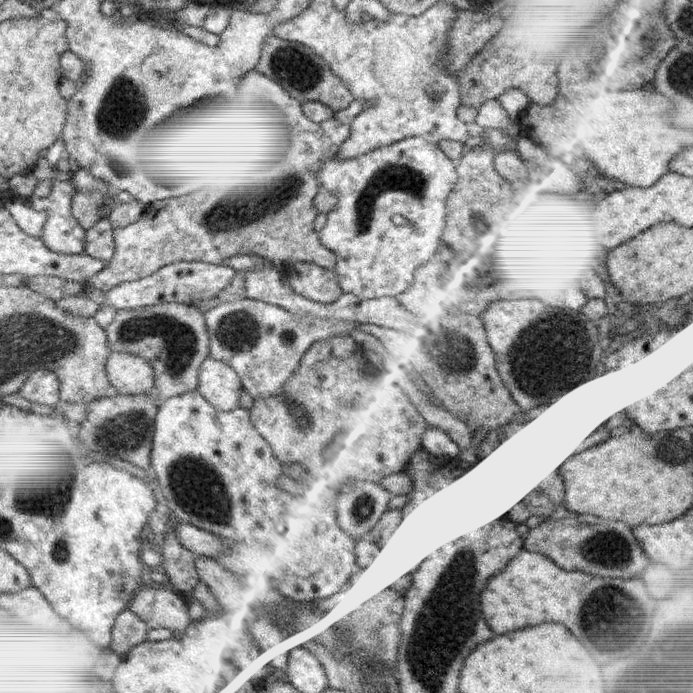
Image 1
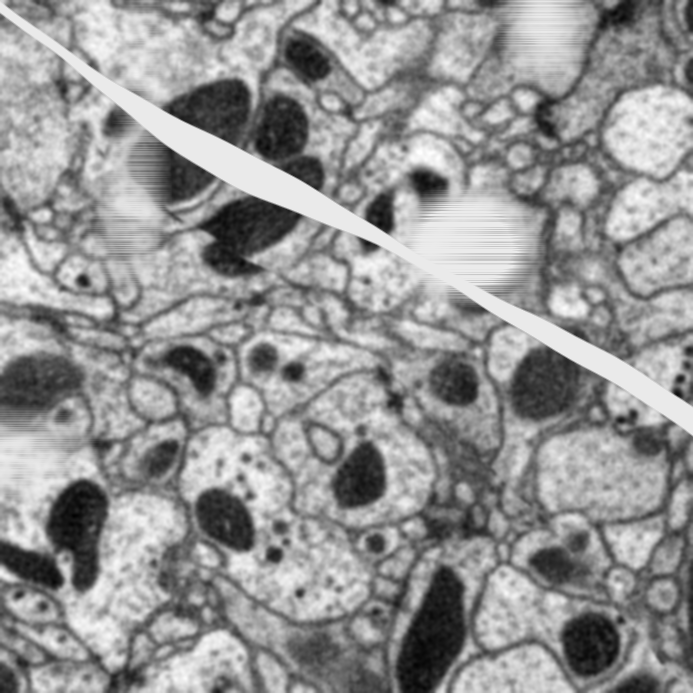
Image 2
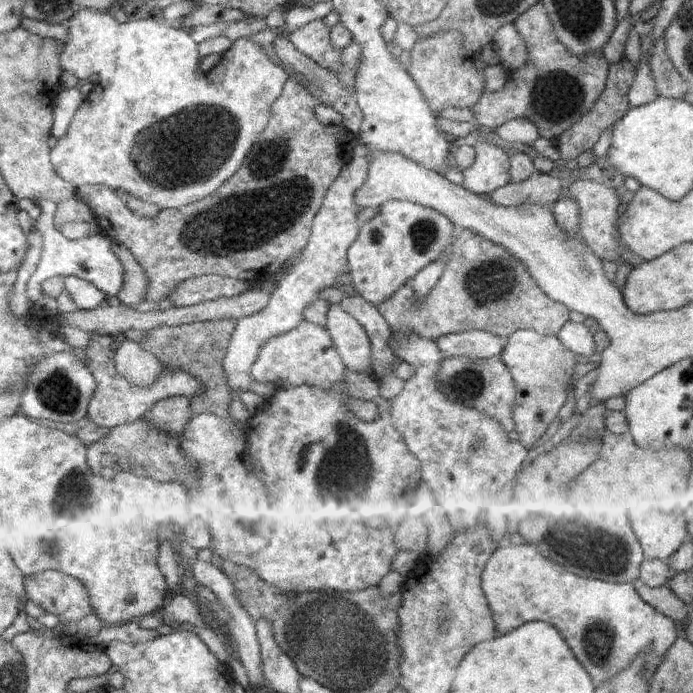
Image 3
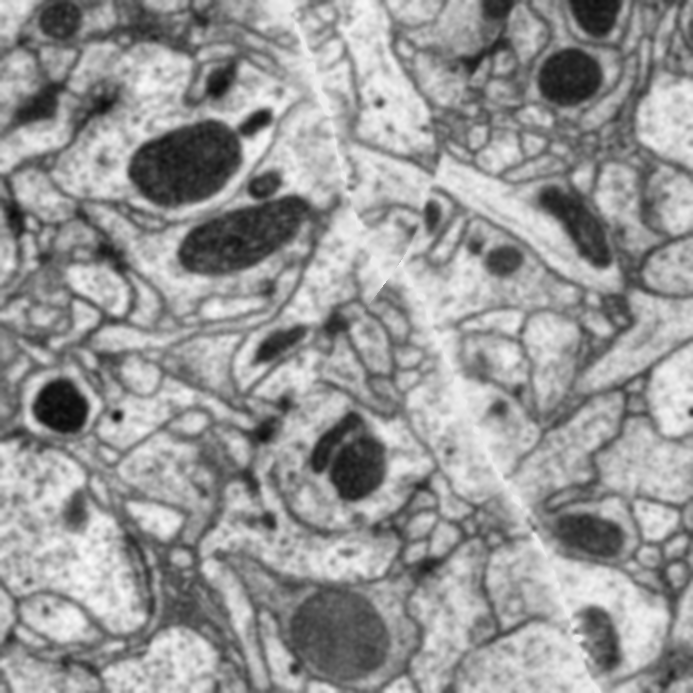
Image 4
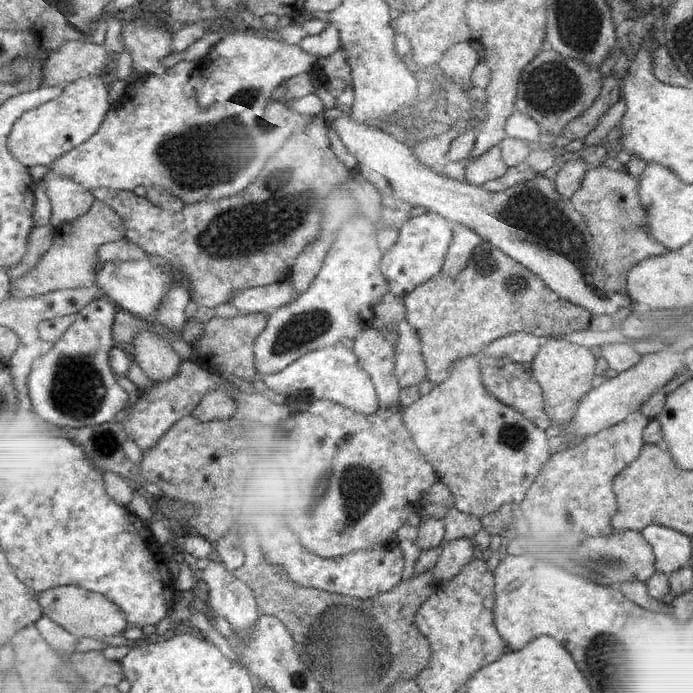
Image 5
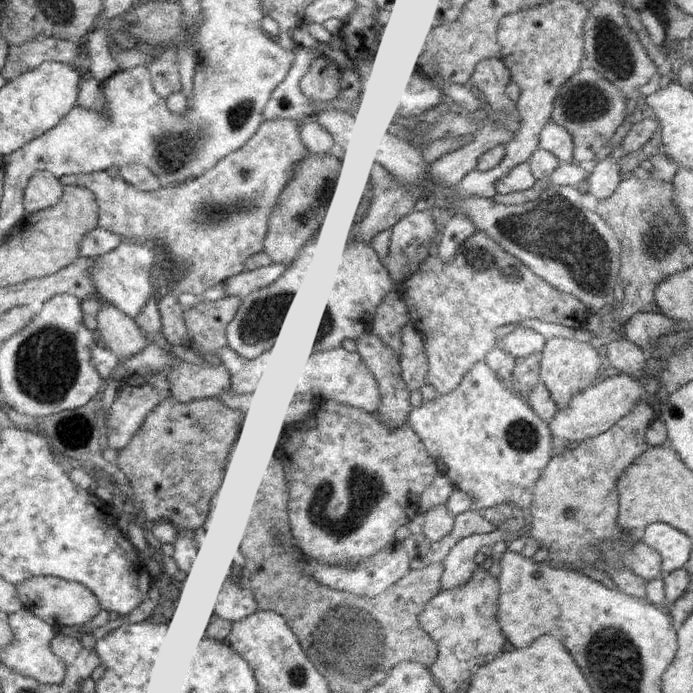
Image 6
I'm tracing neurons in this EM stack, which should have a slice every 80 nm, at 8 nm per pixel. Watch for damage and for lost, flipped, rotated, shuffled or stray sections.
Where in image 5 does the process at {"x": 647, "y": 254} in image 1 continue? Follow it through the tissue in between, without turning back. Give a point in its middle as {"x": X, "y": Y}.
{"x": 673, "y": 281}

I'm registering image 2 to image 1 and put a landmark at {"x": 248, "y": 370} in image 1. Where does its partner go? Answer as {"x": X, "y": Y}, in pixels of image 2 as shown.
{"x": 272, "y": 399}

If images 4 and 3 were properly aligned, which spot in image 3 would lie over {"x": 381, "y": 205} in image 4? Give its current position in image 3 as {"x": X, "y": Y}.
{"x": 383, "y": 200}

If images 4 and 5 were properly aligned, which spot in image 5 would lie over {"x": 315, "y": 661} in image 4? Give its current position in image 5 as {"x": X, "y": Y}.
{"x": 320, "y": 675}

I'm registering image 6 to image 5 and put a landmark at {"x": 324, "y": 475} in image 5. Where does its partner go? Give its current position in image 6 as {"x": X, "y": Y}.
{"x": 330, "y": 474}

